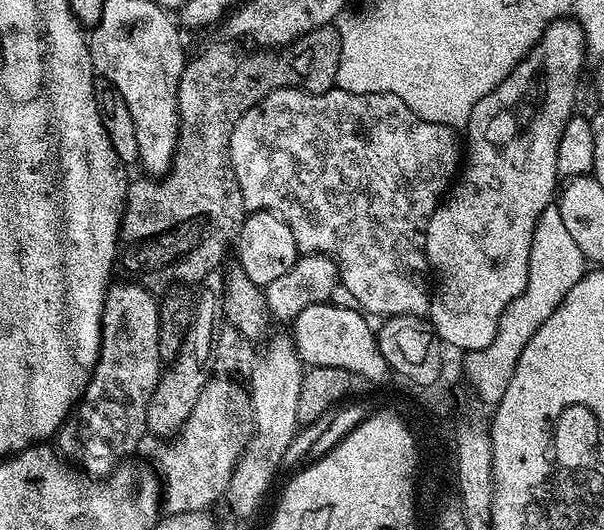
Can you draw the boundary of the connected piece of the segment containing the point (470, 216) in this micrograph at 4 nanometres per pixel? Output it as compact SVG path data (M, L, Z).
M570 17L554 19L543 30L543 35L537 41L537 45L533 45L533 49L529 49L529 53L525 58L507 74L505 81L501 81L501 85L497 85L488 95L481 97L481 101L477 101L477 105L469 117L465 128L467 143L465 139L465 158L461 163L461 177L456 178L452 182L447 194L443 196L439 206L436 207L435 212L429 217L427 232L425 233L427 266L433 272L434 279L433 290L430 292L431 306L429 308L429 318L444 344L448 348L456 347L459 353L485 349L485 345L489 345L489 341L493 341L493 337L497 333L497 325L499 324L501 313L525 289L527 278L529 277L529 253L531 252L531 242L533 241L535 226L541 217L541 213L546 207L552 206L553 200L557 195L557 184L561 179L557 169L557 144L561 141L561 132L565 129L565 125L577 111L577 107L575 107L575 94L579 91L579 73L583 69L583 59L585 60L586 55L587 43L583 40L583 30L579 22Z

